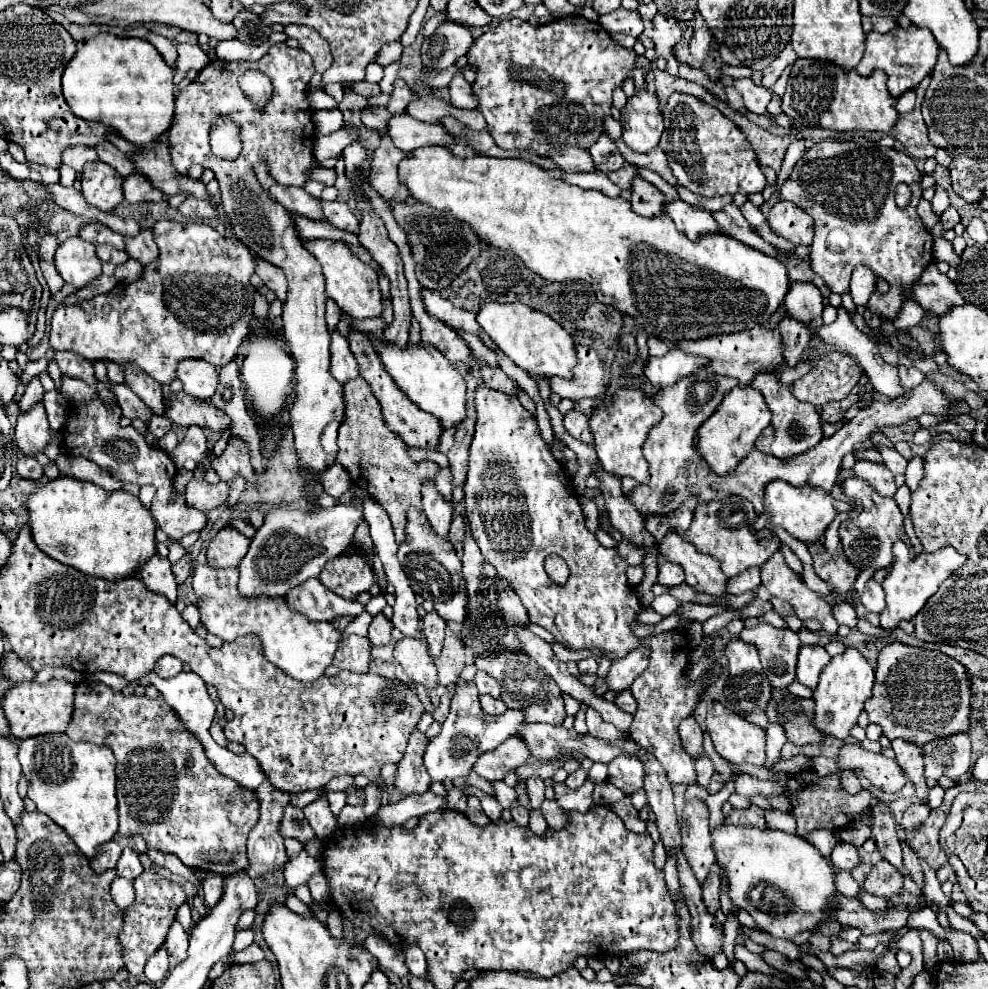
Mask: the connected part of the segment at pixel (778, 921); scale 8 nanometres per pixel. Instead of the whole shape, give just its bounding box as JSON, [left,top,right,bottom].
[710,823,836,939]

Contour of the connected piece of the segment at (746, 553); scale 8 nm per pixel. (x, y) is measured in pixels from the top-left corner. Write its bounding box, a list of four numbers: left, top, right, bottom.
[678,497,780,577]

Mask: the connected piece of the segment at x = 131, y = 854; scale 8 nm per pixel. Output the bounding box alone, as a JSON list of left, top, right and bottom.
[116,847,144,881]

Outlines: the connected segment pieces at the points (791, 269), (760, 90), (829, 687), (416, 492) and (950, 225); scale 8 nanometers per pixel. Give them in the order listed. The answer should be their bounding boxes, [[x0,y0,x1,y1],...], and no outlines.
[[776,255,827,288],[734,77,772,115],[814,649,874,739],[338,379,438,541],[942,206,960,229]]

